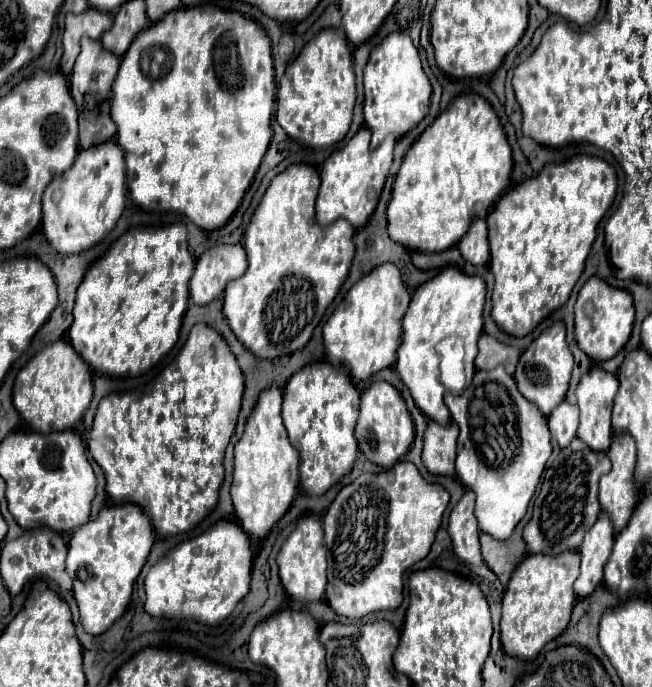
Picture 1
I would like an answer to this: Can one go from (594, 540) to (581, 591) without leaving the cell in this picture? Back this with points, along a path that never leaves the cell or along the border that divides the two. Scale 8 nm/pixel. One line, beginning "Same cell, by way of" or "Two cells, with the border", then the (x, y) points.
Same cell, by way of (584, 567)

